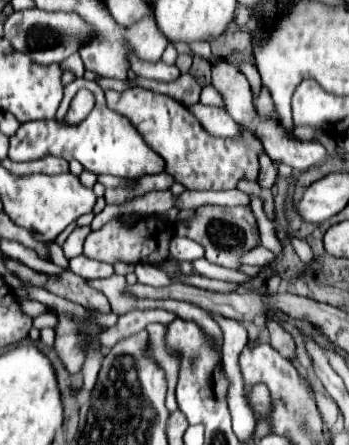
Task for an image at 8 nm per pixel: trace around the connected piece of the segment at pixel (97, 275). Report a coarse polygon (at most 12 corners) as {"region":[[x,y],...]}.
{"region":[[73,257],[69,269],[83,279],[103,279],[115,273],[113,265]]}

